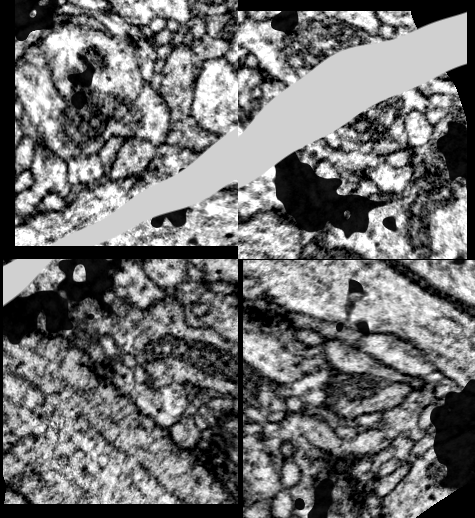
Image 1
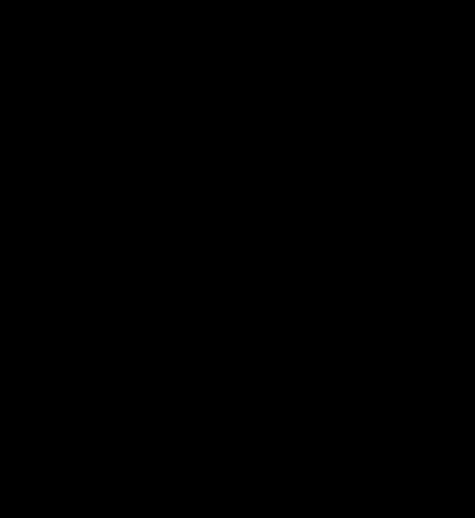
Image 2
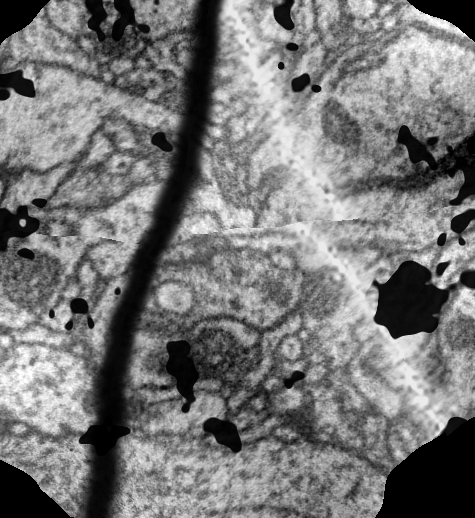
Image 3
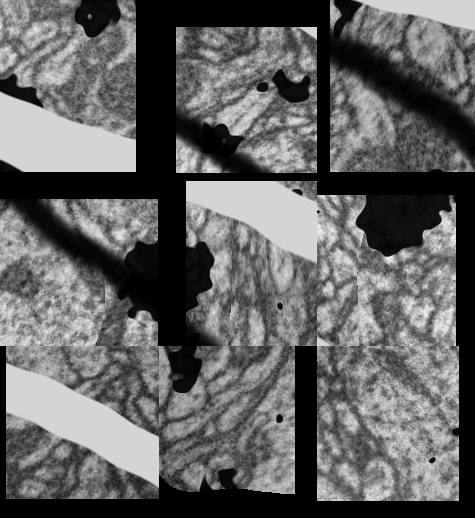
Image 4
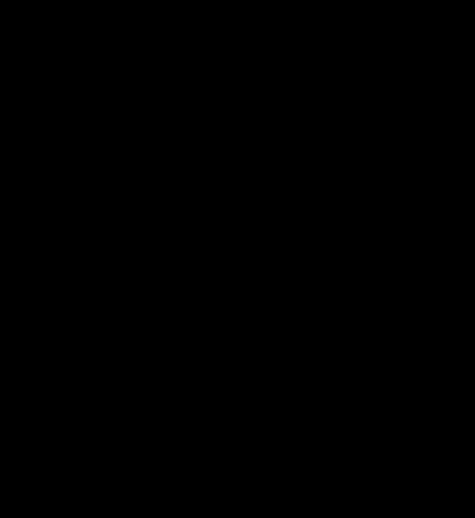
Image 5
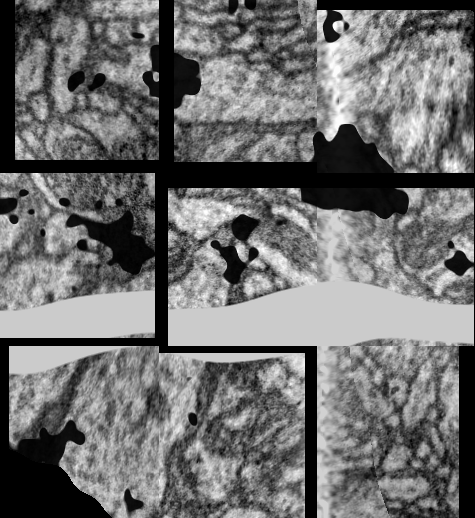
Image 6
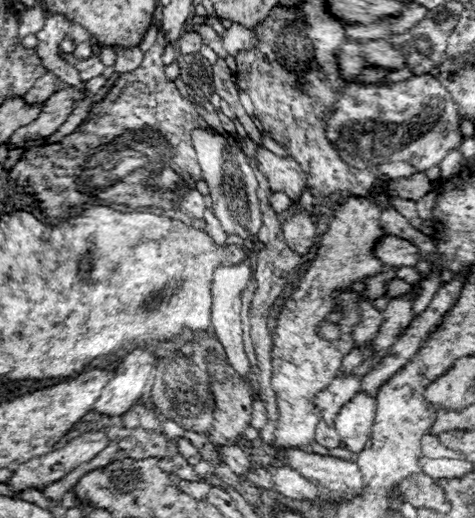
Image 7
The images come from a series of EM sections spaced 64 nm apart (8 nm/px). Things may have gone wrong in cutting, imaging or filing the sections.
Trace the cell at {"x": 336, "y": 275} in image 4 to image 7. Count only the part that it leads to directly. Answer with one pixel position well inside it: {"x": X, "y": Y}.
{"x": 415, "y": 189}

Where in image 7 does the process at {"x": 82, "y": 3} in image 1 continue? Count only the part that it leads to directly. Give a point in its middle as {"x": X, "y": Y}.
{"x": 361, "y": 4}

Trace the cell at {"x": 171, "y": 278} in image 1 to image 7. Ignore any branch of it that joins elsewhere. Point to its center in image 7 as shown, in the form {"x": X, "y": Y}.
{"x": 299, "y": 232}

